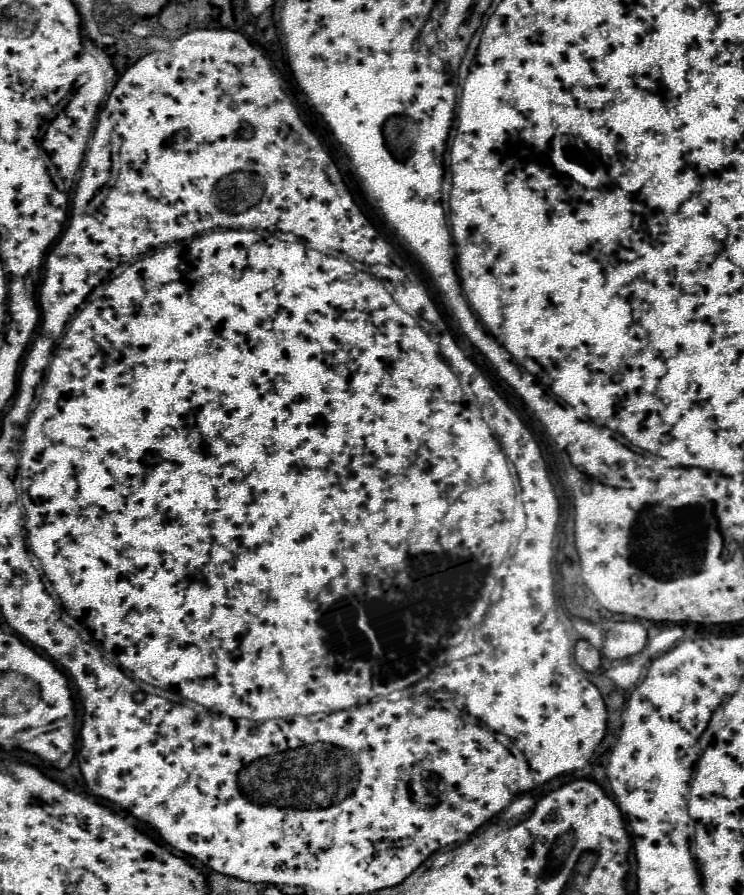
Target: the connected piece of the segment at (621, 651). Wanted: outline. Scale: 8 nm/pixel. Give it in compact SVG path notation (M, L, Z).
M620 621L614 623L606 633L604 655L608 659L624 659L640 653L646 647L648 631L638 621Z

